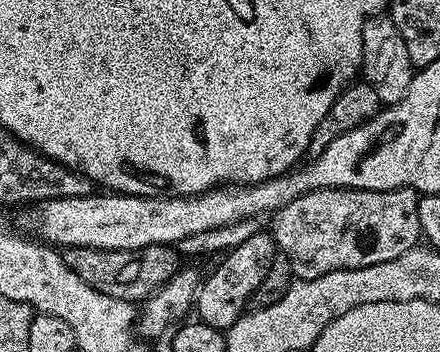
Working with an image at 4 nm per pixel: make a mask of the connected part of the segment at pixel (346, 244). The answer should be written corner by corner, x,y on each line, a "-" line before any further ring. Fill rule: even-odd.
336,186
313,190
287,206
282,206
273,215
275,247
286,253
290,270
298,280
319,278
337,270
360,270
377,268
388,260
404,256
404,252
415,249
423,241
420,228
420,208
417,190
350,190
347,186

